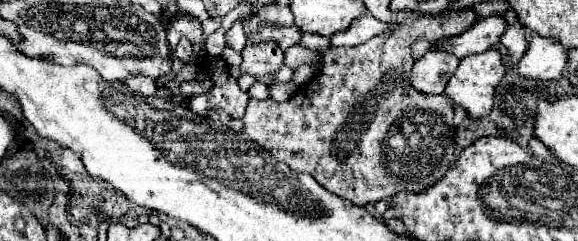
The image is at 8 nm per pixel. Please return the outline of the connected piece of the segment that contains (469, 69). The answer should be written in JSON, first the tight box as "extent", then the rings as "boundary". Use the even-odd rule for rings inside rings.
{"extent":[444,50,504,120],"boundary":[[[486,50],[482,54],[474,54],[468,56],[460,62],[458,70],[452,74],[452,78],[446,84],[444,94],[460,108],[464,108],[468,112],[468,118],[472,120],[480,120],[490,116],[492,106],[494,106],[494,88],[498,86],[498,82],[504,76],[504,64],[502,64],[502,56],[498,50]]]}

